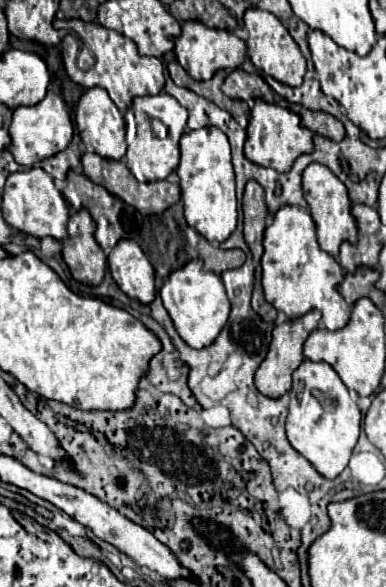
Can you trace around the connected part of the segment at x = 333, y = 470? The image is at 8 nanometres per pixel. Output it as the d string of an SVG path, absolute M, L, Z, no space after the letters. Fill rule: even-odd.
M304 360L292 374L290 412L286 418L286 436L290 446L300 452L318 474L324 478L336 478L350 460L350 454L360 436L362 414L356 402L350 398L344 382L326 362ZM300 384L304 384L298 396Z

